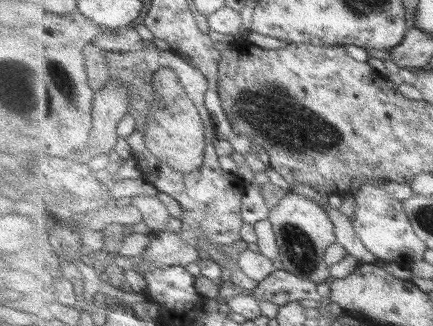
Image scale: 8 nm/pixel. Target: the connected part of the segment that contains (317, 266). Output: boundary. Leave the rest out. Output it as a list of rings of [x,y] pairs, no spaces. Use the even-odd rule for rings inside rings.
[[[291,191],[276,208],[271,209],[269,220],[280,244],[280,260],[284,269],[316,283],[330,283],[333,273],[326,263],[326,254],[337,242],[337,228],[329,211],[314,200]]]

